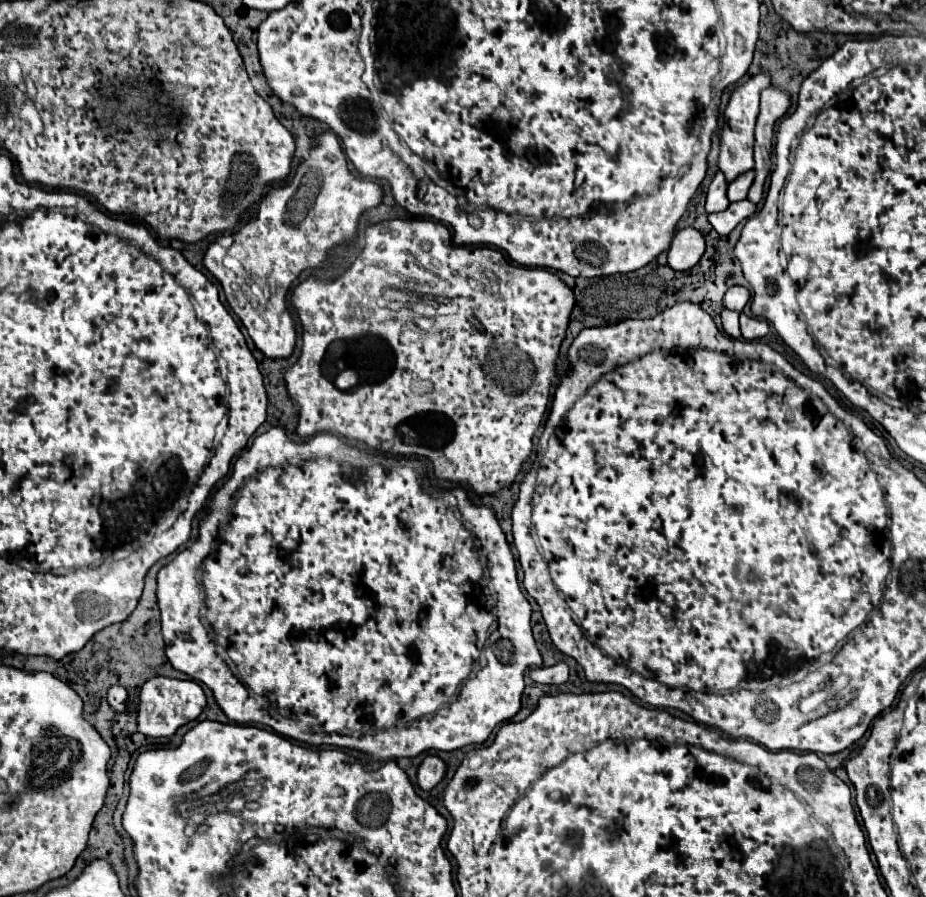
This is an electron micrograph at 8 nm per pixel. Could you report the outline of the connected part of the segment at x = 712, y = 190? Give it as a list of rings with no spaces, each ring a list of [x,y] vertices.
[[[718,172],[708,188],[708,196],[706,196],[706,212],[720,212],[724,208],[728,208],[730,200],[726,196],[726,188],[728,188],[728,180],[726,176],[722,176],[722,172]]]

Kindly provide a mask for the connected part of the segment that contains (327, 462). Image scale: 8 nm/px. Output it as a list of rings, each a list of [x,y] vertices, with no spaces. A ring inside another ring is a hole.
[[[270,428],[266,434],[256,436],[252,446],[248,450],[244,450],[238,456],[238,460],[234,462],[234,472],[232,472],[230,480],[212,498],[212,502],[210,502],[212,512],[210,512],[208,520],[202,522],[200,538],[192,546],[188,546],[186,550],[182,550],[170,564],[166,564],[158,572],[158,604],[160,604],[160,612],[162,612],[162,636],[166,642],[166,656],[168,656],[170,664],[176,670],[188,674],[192,680],[204,682],[208,688],[212,688],[218,706],[224,710],[224,714],[232,722],[250,724],[250,712],[258,712],[258,716],[266,716],[266,712],[268,712],[272,716],[270,716],[270,720],[262,720],[262,724],[282,736],[288,736],[288,738],[296,738],[296,740],[306,742],[306,726],[312,733],[342,734],[346,740],[340,740],[340,744],[332,744],[332,746],[356,748],[376,760],[390,760],[390,758],[402,758],[402,756],[412,758],[412,756],[418,756],[420,752],[426,752],[426,750],[452,752],[452,750],[462,748],[466,744],[482,744],[490,736],[490,732],[494,730],[496,724],[512,718],[520,710],[520,698],[524,692],[524,668],[542,666],[542,656],[540,656],[536,642],[534,642],[534,636],[532,636],[530,602],[526,600],[526,596],[522,594],[522,590],[518,586],[514,558],[512,558],[510,546],[506,542],[506,536],[500,530],[500,524],[494,516],[494,510],[488,506],[470,504],[464,490],[456,490],[456,500],[458,500],[456,508],[458,510],[452,506],[450,498],[452,498],[450,494],[444,494],[444,498],[430,496],[420,488],[418,472],[414,468],[412,458],[386,458],[386,456],[366,454],[366,452],[360,452],[360,450],[348,446],[345,441],[332,436],[332,434],[318,434],[310,442],[298,444],[298,446],[286,438],[282,428]],[[202,618],[206,618],[208,624],[214,628],[212,636],[208,636],[208,630],[202,628]],[[492,622],[498,622],[498,630],[488,638],[488,626]],[[214,642],[228,648],[228,656],[232,658],[232,662],[238,668],[238,678],[230,672],[230,668],[226,668],[226,662],[218,656]],[[482,648],[486,654],[486,664],[478,670],[478,660],[480,660]],[[456,692],[460,692],[460,694],[452,702],[452,696]],[[274,716],[294,718],[294,720],[274,720]]]

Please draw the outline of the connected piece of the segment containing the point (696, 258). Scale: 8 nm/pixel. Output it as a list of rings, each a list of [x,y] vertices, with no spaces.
[[[684,228],[674,236],[674,242],[668,250],[668,264],[674,270],[690,270],[700,262],[704,252],[706,242],[702,232],[698,232],[696,228]]]

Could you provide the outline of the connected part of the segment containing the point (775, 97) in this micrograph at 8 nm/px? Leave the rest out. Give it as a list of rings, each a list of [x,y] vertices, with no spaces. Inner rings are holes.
[[[766,88],[762,92],[760,102],[760,114],[756,124],[756,148],[754,148],[754,160],[756,160],[756,178],[748,192],[748,200],[758,204],[764,194],[764,182],[772,168],[772,138],[774,138],[774,124],[786,114],[790,106],[790,96],[784,90],[778,88]]]

